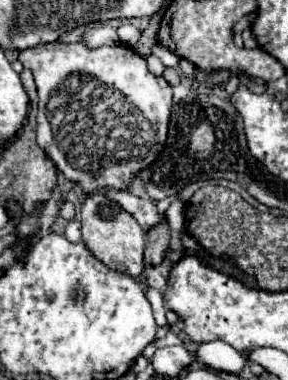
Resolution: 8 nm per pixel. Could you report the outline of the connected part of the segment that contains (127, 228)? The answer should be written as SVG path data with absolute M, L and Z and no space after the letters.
M104 193L88 195L82 205L82 239L84 245L92 251L96 259L100 259L106 267L120 271L130 277L140 277L144 271L144 231L138 221L124 211L116 201L112 201Z

